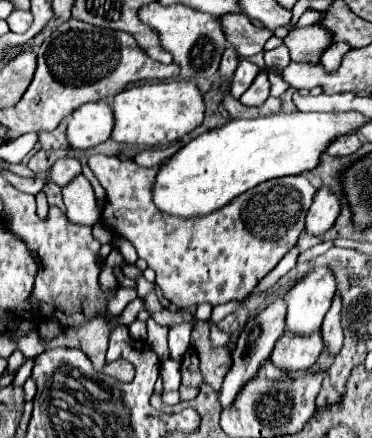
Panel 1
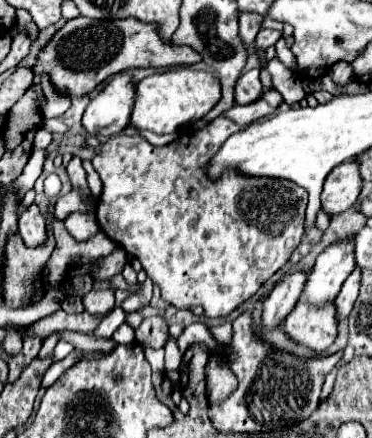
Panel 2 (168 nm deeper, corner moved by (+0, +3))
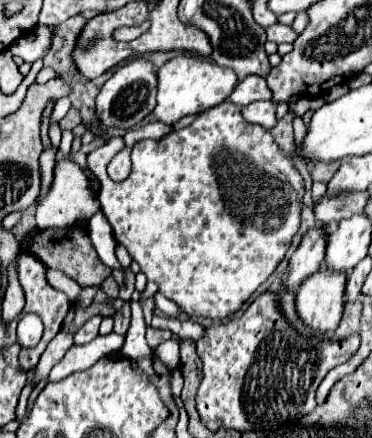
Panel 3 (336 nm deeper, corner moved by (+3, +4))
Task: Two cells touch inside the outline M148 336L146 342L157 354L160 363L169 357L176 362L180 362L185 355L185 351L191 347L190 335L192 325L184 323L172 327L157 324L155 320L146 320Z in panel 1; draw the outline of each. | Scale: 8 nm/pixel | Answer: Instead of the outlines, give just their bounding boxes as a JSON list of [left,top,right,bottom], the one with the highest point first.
[[146,318,170,363],[168,323,192,362]]

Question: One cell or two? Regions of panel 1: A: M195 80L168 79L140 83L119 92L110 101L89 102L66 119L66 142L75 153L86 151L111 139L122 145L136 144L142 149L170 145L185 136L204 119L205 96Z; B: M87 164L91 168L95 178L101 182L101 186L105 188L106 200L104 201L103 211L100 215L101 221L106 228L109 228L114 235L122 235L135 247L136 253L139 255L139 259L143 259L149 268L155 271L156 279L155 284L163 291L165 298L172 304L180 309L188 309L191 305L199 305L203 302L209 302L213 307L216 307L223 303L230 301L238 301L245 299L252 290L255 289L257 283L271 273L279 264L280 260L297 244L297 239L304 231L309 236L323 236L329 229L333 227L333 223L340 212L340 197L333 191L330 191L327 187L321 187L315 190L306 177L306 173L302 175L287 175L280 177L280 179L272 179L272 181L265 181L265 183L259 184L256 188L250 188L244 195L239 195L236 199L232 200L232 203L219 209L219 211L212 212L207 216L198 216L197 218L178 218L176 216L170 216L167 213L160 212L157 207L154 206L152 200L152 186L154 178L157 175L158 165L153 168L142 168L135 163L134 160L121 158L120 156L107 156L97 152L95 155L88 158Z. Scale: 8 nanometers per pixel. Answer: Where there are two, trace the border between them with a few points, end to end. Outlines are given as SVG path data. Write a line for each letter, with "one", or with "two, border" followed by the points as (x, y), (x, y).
A: two, border (109, 101), (108, 105), (112, 110), (113, 120), (110, 138)
B: two, border (317, 190), (304, 217), (304, 230)

